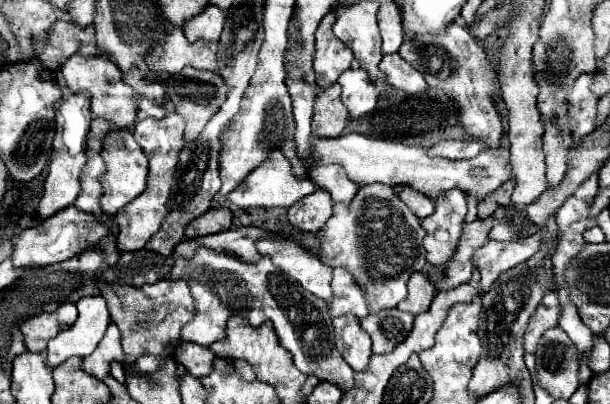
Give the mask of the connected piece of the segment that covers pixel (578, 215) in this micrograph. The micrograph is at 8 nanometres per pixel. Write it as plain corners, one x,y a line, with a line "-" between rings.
569,197
567,203
563,203
563,207
557,211
557,223
559,223
559,231
563,231
569,223
579,221
579,219
587,219
591,209
589,201
579,201
575,197

